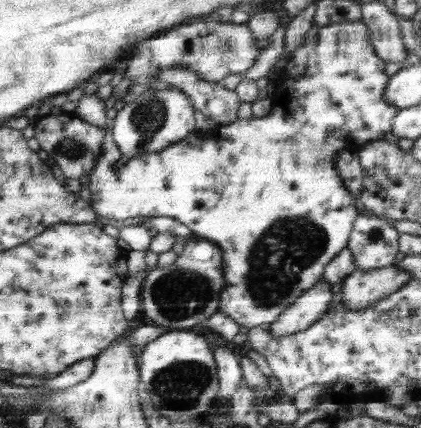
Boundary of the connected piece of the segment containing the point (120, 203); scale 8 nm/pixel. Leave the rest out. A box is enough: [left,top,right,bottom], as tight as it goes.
[89,20,398,329]

